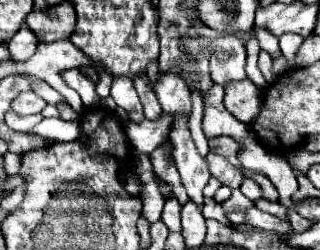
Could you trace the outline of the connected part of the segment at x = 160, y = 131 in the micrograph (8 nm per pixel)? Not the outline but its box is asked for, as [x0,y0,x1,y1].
[126,112,174,154]

